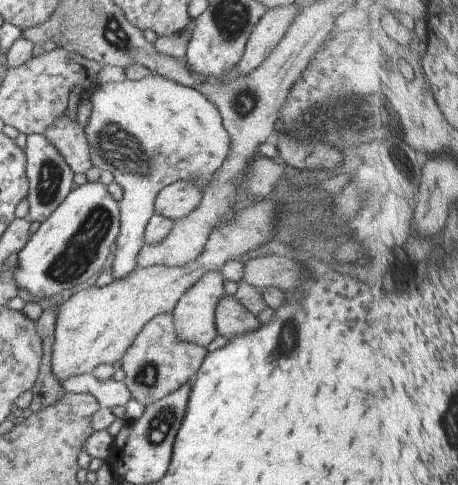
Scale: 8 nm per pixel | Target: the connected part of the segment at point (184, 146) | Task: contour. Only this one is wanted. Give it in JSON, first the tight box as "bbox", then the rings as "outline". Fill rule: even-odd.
{"bbox":[84,74,229,280],"outline":[[[157,74],[141,80],[126,78],[120,82],[100,84],[87,101],[91,111],[84,136],[89,146],[89,160],[93,167],[109,170],[113,182],[122,190],[122,197],[118,200],[120,223],[117,244],[110,262],[112,280],[117,280],[136,267],[135,256],[143,244],[144,228],[154,213],[154,200],[159,190],[177,180],[191,180],[197,182],[202,191],[213,171],[219,170],[225,158],[229,158],[229,134],[223,128],[218,110],[204,95]]]}

